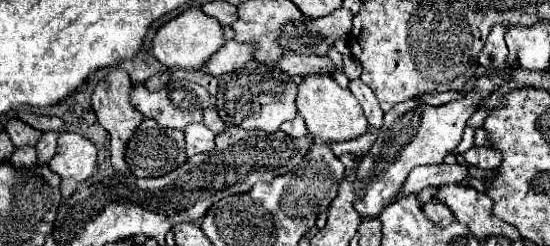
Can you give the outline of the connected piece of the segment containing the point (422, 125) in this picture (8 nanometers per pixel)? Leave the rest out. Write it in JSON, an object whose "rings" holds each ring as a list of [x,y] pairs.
{"rings":[[[482,76],[476,82],[476,88],[468,92],[462,100],[448,102],[444,106],[426,106],[422,100],[406,100],[396,104],[392,110],[384,114],[384,126],[378,130],[378,138],[366,156],[360,158],[360,168],[356,170],[354,190],[362,192],[364,198],[356,198],[354,210],[362,218],[376,218],[380,210],[396,202],[398,194],[404,188],[406,176],[412,168],[422,164],[442,164],[444,156],[454,152],[454,148],[462,140],[462,132],[466,128],[468,118],[478,110],[484,98],[488,98],[500,84],[504,76]]]}

